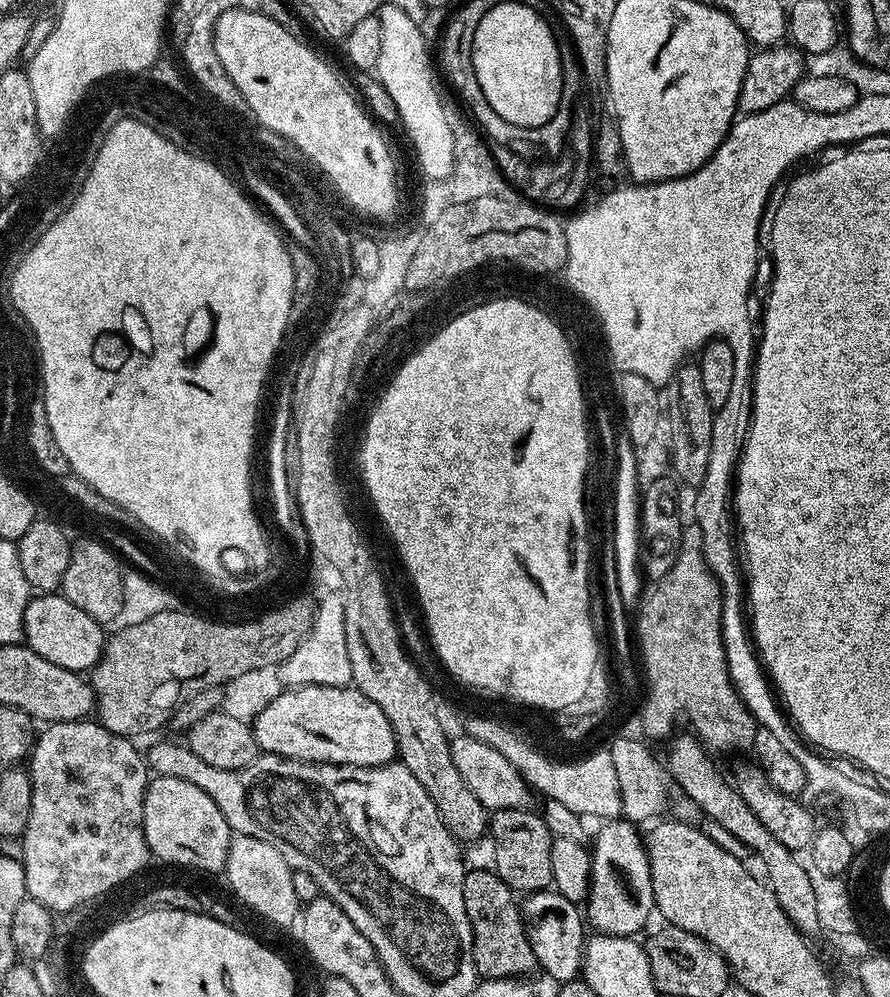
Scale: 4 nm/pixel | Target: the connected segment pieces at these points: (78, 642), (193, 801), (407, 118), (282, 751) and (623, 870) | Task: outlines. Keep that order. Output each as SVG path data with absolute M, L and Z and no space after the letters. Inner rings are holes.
M36 594L31 597L24 611L23 643L42 654L46 662L62 666L71 672L87 673L96 667L100 655L104 653L106 632L102 625L86 610L78 610L63 594Z
M153 775L144 795L144 837L149 853L168 864L197 868L200 872L223 873L234 833L222 818L222 810L214 806L210 794L202 794L198 786L182 782L182 778Z
M391 2L381 3L378 15L382 22L382 54L378 54L374 76L380 79L385 94L392 99L392 104L396 107L396 112L400 115L400 120L404 123L404 128L408 131L413 146L416 147L416 156L420 159L420 168L425 172L425 177L428 180L442 179L449 174L453 163L452 151L455 138L452 136L453 125L444 117L444 104L440 101L435 86L432 85L434 60L431 55L428 57L428 44L424 41L424 28L412 22L405 11L400 10Z
M301 684L283 690L251 721L257 749L269 756L284 756L288 760L307 760L310 764L349 764L373 768L397 759L396 735L382 710L359 692L355 686L335 688L321 684Z
M623 818L609 819L607 822L601 823L601 828L597 830L596 834L594 832L594 839L590 844L590 851L592 854L592 881L588 884L588 898L586 901L586 920L589 925L592 924L597 933L603 934L605 936L631 936L635 937L637 935L636 931L643 926L648 920L648 915L653 915L654 905L656 899L654 898L654 890L652 889L652 879L650 878L650 862L648 861L648 850L645 841L636 833L638 830L637 825L629 820Z

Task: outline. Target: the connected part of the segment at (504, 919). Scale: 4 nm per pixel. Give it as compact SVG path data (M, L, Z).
M469 867L462 882L462 902L466 902L466 918L470 918L472 953L477 977L485 980L498 978L527 977L527 972L536 972L538 965L534 950L524 928L524 914L518 903L517 893L498 878L491 867Z

